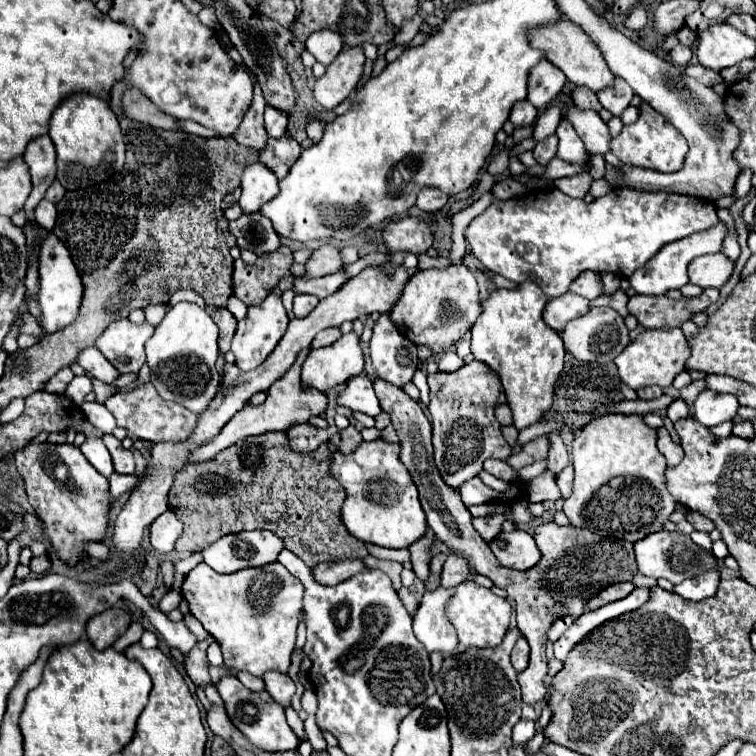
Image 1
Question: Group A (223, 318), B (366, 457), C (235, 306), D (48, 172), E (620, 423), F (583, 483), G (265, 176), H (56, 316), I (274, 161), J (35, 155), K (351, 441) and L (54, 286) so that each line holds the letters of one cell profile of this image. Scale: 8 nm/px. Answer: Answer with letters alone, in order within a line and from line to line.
A
B
C
D J
E F
G
H L
I
K

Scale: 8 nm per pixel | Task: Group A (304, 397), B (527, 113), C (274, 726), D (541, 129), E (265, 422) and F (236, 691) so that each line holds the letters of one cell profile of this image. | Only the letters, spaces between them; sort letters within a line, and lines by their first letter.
A E
B
C F
D

